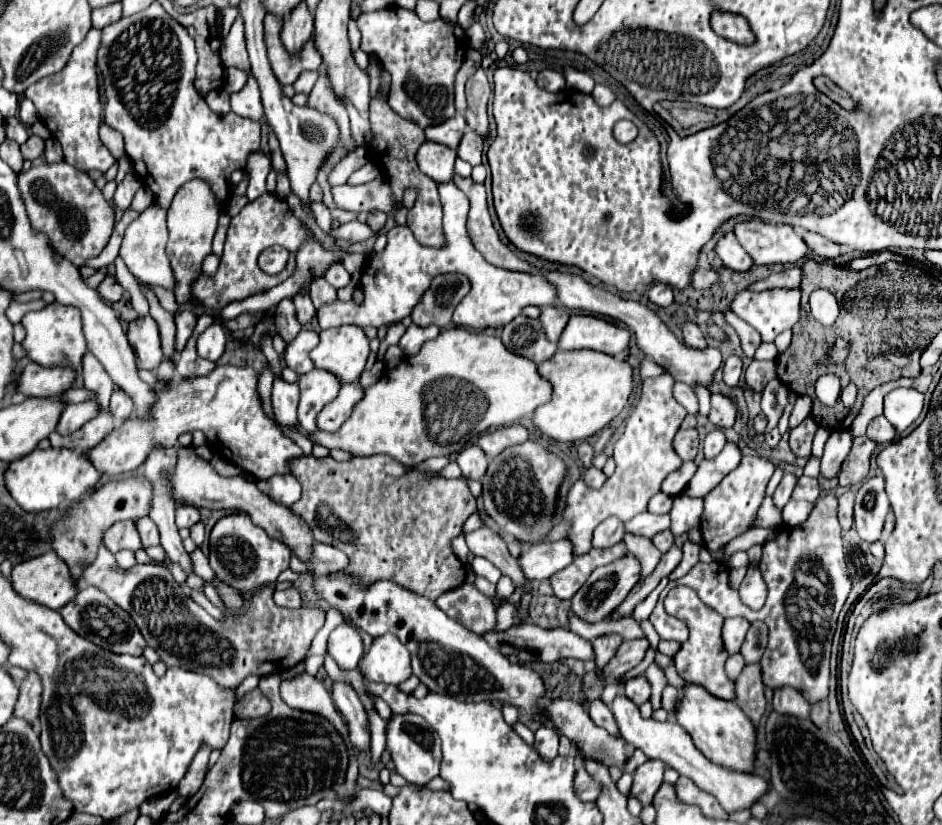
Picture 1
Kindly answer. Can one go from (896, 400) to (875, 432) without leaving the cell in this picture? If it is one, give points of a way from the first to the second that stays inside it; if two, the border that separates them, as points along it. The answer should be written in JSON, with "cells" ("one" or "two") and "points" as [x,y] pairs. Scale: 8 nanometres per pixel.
{"cells":"two","points":[[883,415],[888,419],[888,422],[890,422],[890,424],[894,426],[896,432],[898,433]]}

